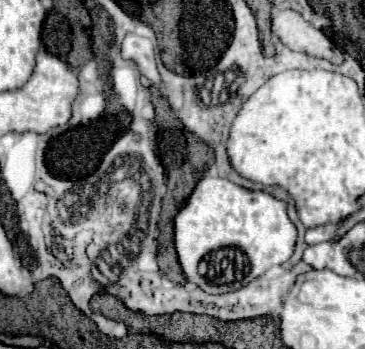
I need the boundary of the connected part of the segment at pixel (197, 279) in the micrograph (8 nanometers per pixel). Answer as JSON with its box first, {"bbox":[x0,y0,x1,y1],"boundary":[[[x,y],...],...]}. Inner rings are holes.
{"bbox":[174,173,296,295],"boundary":[[[204,173],[174,217],[174,247],[180,267],[188,281],[210,295],[236,291],[270,267],[282,265],[290,259],[294,243],[296,227],[286,215],[284,201],[264,191],[244,189],[222,177],[204,177]],[[230,247],[238,249],[238,255],[246,255],[250,265],[236,265],[236,251],[220,251]]]}

